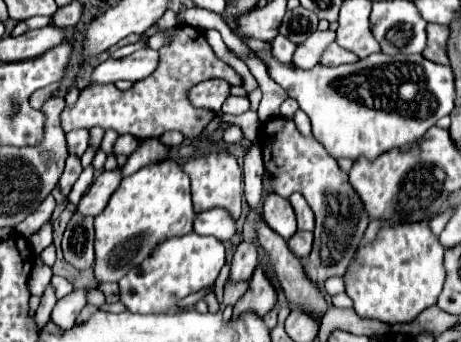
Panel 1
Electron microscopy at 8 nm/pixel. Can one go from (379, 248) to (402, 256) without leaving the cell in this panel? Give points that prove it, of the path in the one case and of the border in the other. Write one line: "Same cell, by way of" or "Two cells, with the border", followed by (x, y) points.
Same cell, by way of (390, 250)

